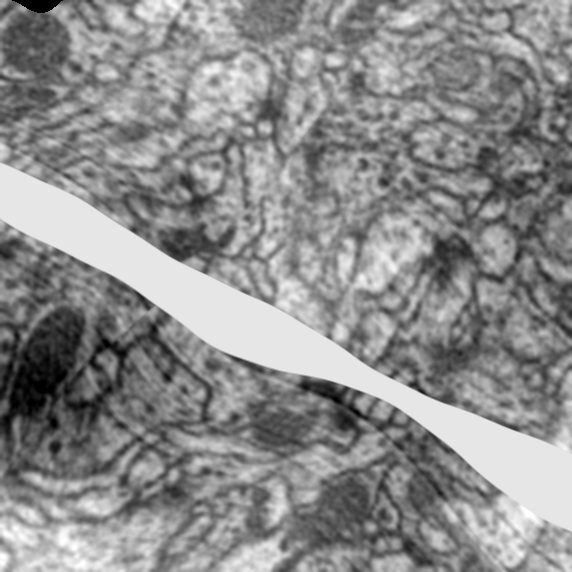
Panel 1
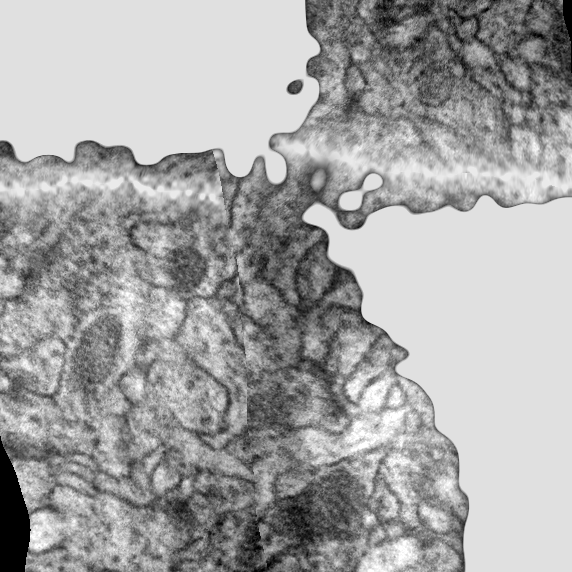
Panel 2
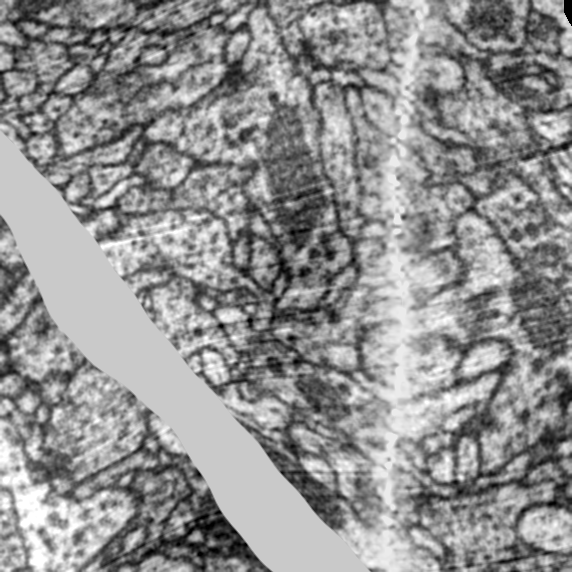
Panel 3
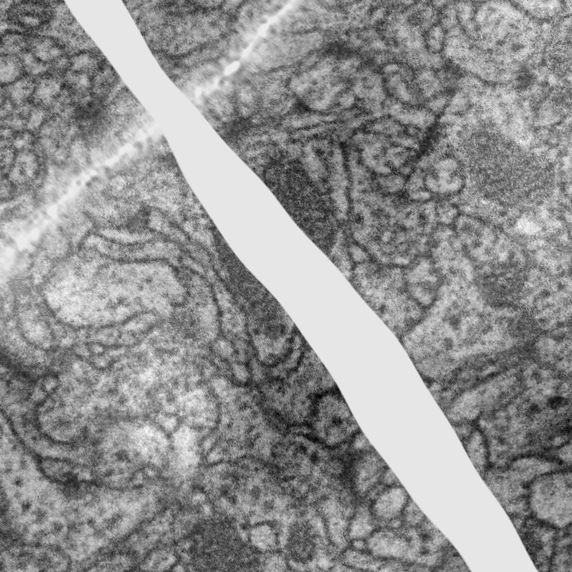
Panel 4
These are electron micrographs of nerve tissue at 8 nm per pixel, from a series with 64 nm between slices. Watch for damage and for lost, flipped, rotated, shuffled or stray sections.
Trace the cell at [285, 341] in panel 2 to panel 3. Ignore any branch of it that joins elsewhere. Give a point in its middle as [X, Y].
[264, 110]

